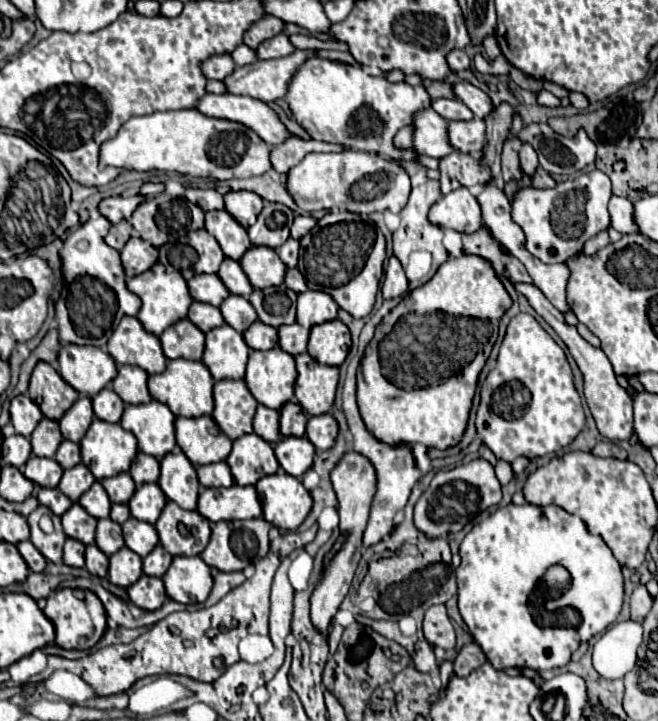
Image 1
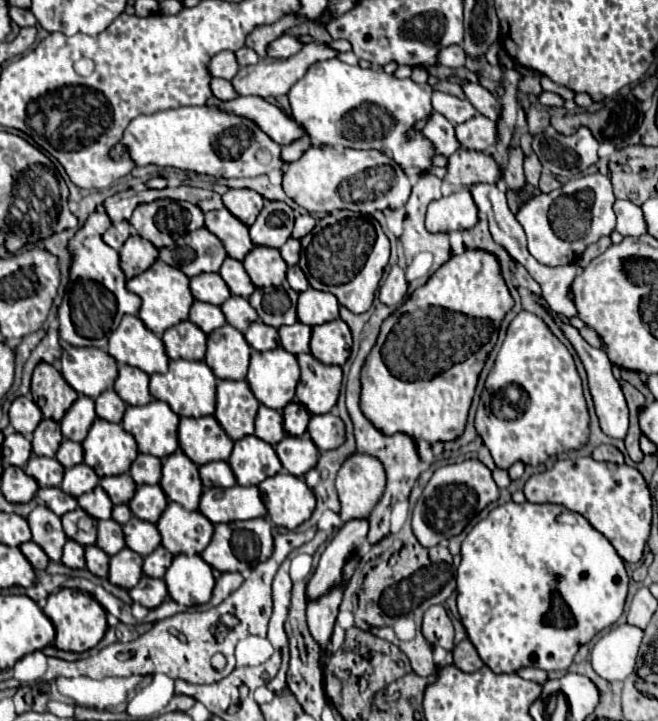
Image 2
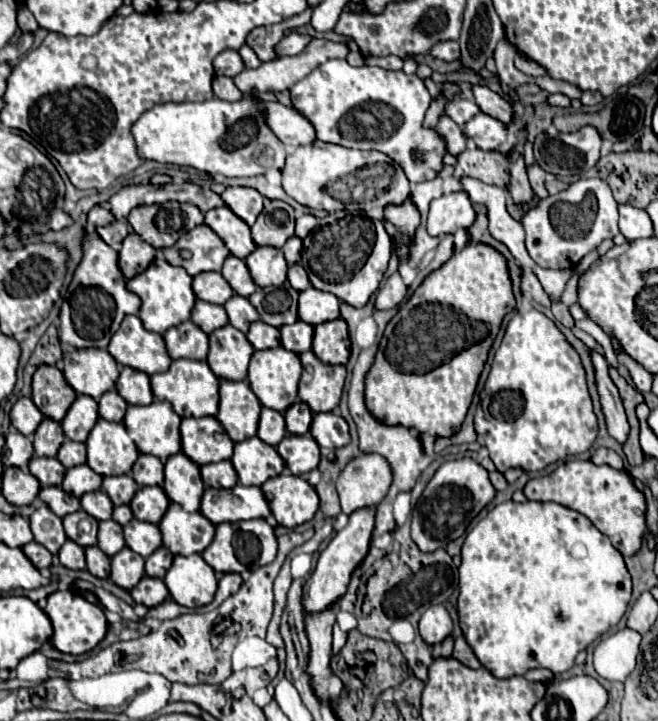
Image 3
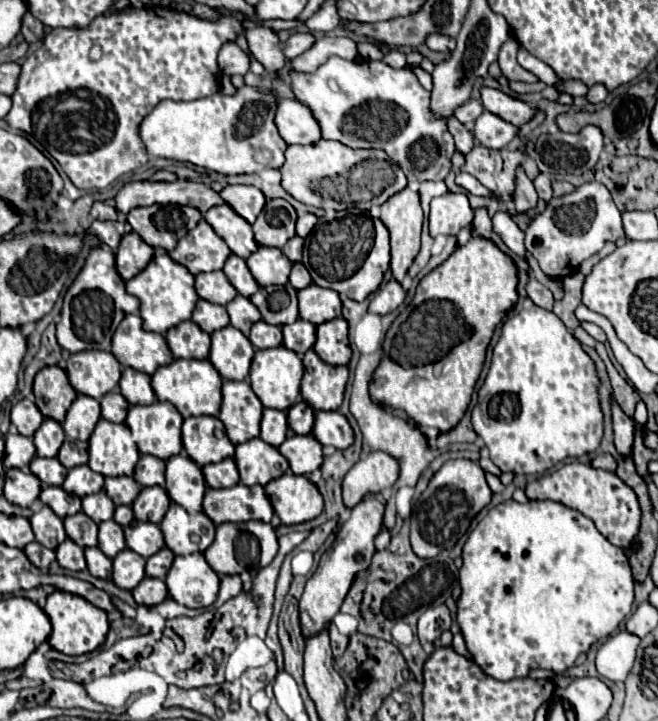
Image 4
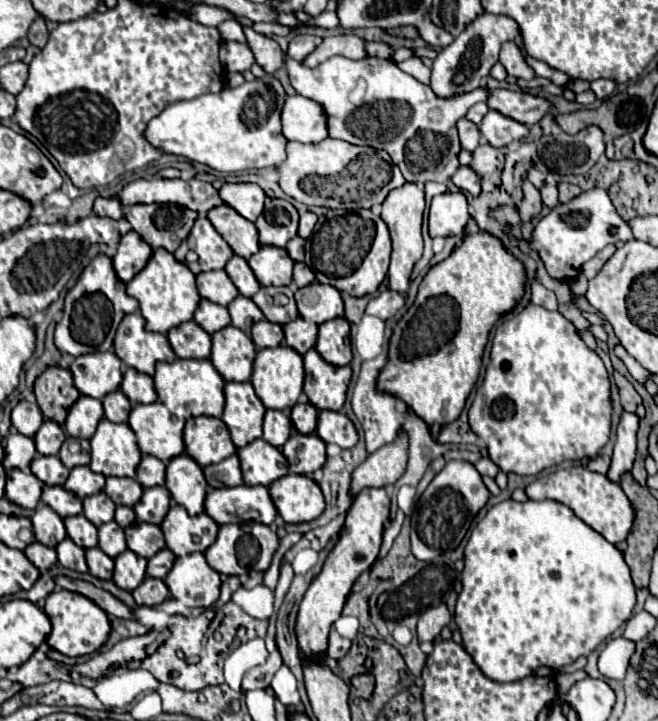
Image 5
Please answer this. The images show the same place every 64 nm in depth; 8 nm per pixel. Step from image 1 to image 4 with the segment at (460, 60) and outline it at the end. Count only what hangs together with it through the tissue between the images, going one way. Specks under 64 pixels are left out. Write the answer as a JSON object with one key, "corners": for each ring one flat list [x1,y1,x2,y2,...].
{"corners":[[432,34,426,44,434,50,434,52,442,52,442,54,450,54,456,46,456,40,454,38,448,38,448,36,442,36,442,34]]}

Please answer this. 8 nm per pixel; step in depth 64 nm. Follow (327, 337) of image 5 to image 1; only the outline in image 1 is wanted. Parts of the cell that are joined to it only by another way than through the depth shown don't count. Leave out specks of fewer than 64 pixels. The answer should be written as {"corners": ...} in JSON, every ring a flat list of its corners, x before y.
{"corners":[[330,320,312,326,308,340,308,354,318,364,340,366,350,348,350,330,340,320]]}

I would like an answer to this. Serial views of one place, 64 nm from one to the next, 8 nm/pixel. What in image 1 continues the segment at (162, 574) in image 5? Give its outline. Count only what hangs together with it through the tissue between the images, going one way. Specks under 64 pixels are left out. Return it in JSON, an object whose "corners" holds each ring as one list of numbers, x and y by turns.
{"corners":[[156,546,156,548,144,558,142,572,144,572,146,576,158,576,158,578,162,578,162,576,166,574,170,562,172,562,172,556,170,556,162,546]]}

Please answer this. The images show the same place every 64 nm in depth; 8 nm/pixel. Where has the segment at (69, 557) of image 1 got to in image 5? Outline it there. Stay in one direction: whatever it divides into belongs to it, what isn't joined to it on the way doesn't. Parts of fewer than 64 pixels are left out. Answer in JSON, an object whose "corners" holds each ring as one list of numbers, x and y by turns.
{"corners":[[70,538,62,540,56,546,56,552,58,552,58,562,64,568,70,568,70,570,76,570,76,572,88,572,84,550,80,546,76,546,74,542,70,542]]}

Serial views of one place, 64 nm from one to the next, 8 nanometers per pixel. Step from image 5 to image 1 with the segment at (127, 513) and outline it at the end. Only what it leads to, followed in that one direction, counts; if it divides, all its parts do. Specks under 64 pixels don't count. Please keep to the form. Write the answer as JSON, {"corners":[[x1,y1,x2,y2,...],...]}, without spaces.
{"corners":[[112,504,112,508,110,508,110,518,112,518,114,522,118,522,118,524,126,522,126,520,130,518,128,506,126,506,126,504]]}

